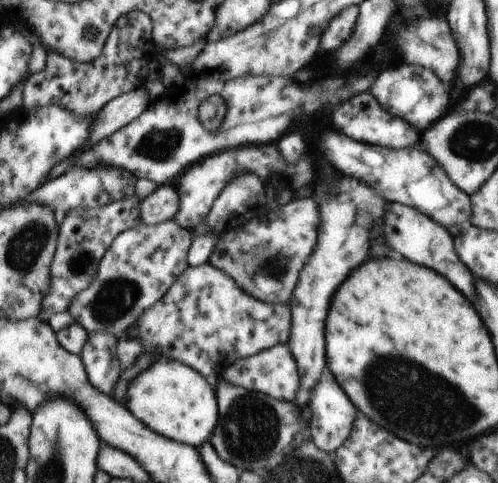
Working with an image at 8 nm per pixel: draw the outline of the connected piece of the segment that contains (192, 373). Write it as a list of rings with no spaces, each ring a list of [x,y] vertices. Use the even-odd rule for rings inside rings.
[[[158,360],[154,364],[150,364],[148,370],[142,370],[128,386],[128,392],[126,392],[126,406],[128,410],[144,424],[148,426],[150,430],[166,436],[166,438],[172,438],[172,440],[178,440],[187,445],[192,445],[197,448],[200,446],[209,436],[212,434],[216,423],[218,422],[218,401],[215,390],[212,390],[213,386],[210,386],[202,374],[198,374],[196,370],[192,370],[190,366],[186,364],[180,364],[176,360]]]

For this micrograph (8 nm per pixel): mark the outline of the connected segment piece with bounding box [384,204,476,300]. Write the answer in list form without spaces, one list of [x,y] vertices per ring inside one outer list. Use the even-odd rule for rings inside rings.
[[[394,204],[392,208],[388,208],[388,216],[386,216],[386,244],[396,250],[398,254],[402,254],[406,260],[424,264],[428,268],[434,268],[436,272],[444,274],[460,292],[464,292],[464,296],[468,296],[470,300],[476,298],[476,286],[474,286],[474,278],[468,274],[468,268],[460,262],[460,258],[456,256],[454,250],[454,242],[452,236],[446,232],[446,228],[442,228],[438,222],[434,222],[432,218],[428,218],[422,212],[416,212],[412,206],[402,206],[402,204]]]

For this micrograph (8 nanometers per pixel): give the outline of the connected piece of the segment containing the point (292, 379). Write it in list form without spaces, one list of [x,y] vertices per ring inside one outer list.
[[[277,344],[242,360],[237,365],[227,368],[227,376],[233,378],[234,384],[248,389],[248,392],[262,393],[279,401],[293,401],[300,386],[299,368],[287,344]]]

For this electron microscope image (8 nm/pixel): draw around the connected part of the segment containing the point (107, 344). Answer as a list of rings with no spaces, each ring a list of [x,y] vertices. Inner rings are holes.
[[[89,334],[88,344],[82,350],[82,362],[88,372],[88,380],[100,392],[112,396],[118,378],[120,378],[120,364],[116,360],[116,338],[108,334]]]

